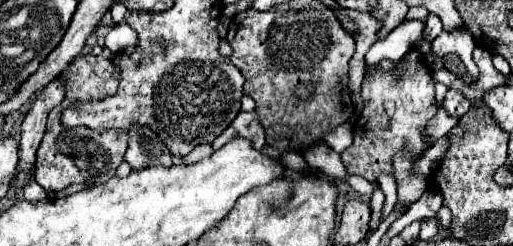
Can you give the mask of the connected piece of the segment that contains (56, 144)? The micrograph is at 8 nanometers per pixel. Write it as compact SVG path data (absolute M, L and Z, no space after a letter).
M56 106L46 124L46 134L36 152L36 182L48 192L58 192L70 184L98 186L116 176L116 168L124 162L124 152L128 148L126 130L104 130L96 132L84 126L66 128L60 122L60 106Z

